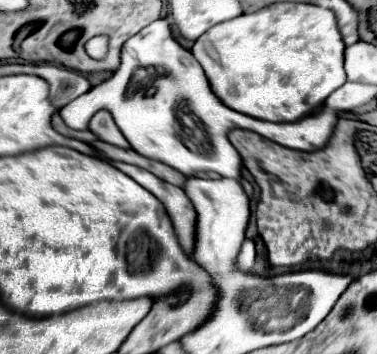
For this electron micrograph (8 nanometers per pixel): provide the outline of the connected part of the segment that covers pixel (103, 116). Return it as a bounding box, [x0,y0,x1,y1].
[89,111,129,147]

